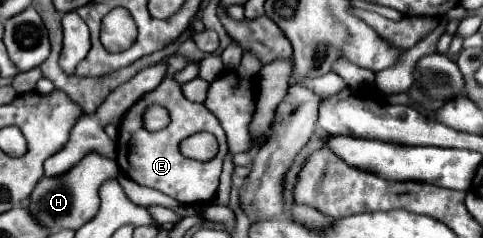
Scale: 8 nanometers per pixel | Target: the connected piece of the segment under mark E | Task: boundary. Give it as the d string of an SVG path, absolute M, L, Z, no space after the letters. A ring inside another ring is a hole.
M171 55L171 57L167 57L167 63L169 63L169 75L163 79L161 87L157 87L149 95L143 95L141 101L137 101L125 113L125 119L121 119L121 125L119 125L121 131L117 137L117 163L123 169L123 173L129 179L133 179L135 183L149 187L149 189L157 189L157 191L177 199L179 203L185 203L185 205L209 203L215 197L215 189L219 185L219 175L221 175L221 167L223 167L223 157L227 155L225 131L221 129L215 115L205 105L185 99L181 93L181 85L177 85L173 81L173 73L181 71L187 65L187 61L183 57ZM145 105L163 105L169 111L169 119L171 119L169 125L159 131L147 131L143 127ZM197 131L209 131L217 137L219 153L215 155L215 159L203 163L203 161L195 161L195 159L181 155L179 143Z

